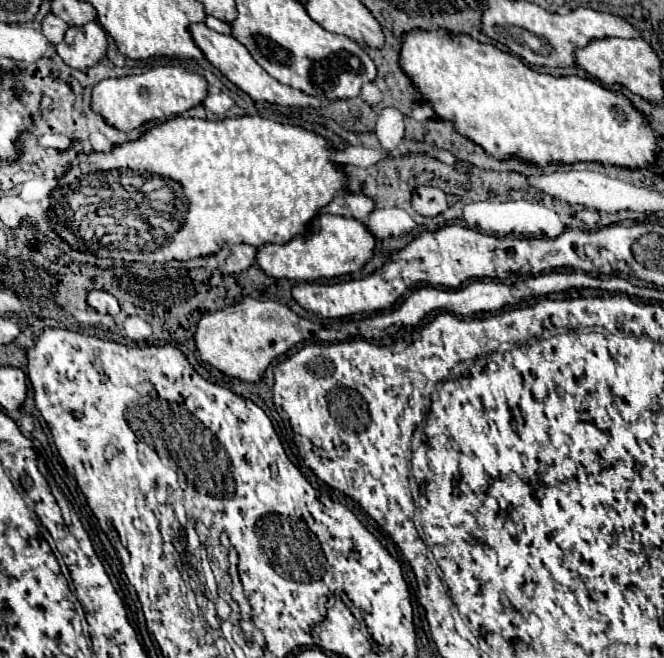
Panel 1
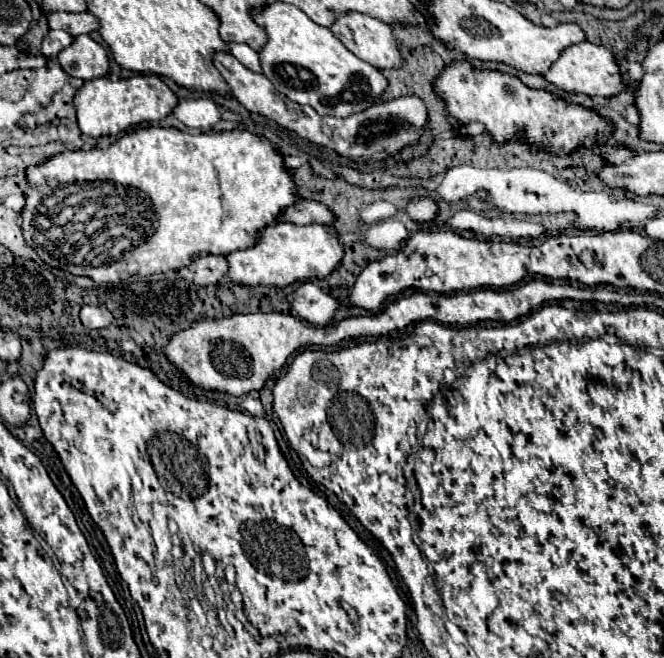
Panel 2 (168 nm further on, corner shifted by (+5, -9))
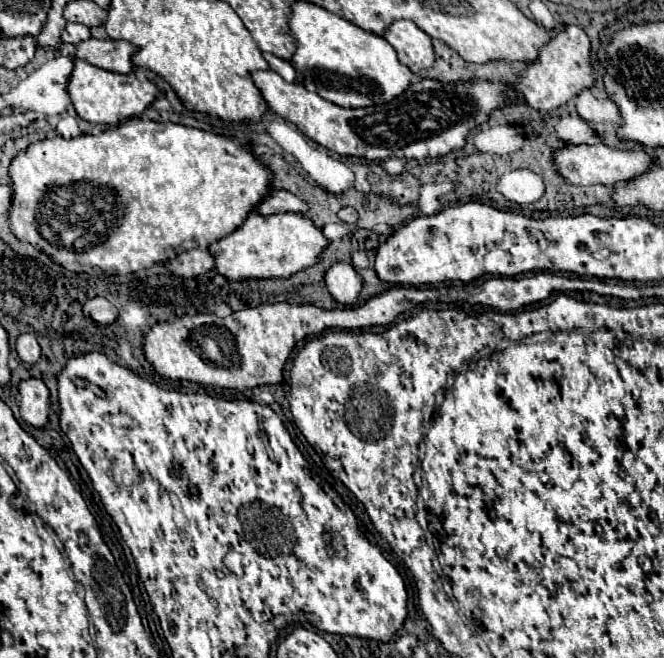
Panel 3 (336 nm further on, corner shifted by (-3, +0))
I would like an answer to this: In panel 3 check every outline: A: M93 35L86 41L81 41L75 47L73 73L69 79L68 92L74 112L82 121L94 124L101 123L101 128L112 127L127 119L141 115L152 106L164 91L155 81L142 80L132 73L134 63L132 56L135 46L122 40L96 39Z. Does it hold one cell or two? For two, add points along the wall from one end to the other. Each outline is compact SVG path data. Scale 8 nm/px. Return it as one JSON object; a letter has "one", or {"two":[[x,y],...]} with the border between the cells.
{"A":{"two":[[74,59],[80,58],[100,68],[114,72],[131,73]]}}

